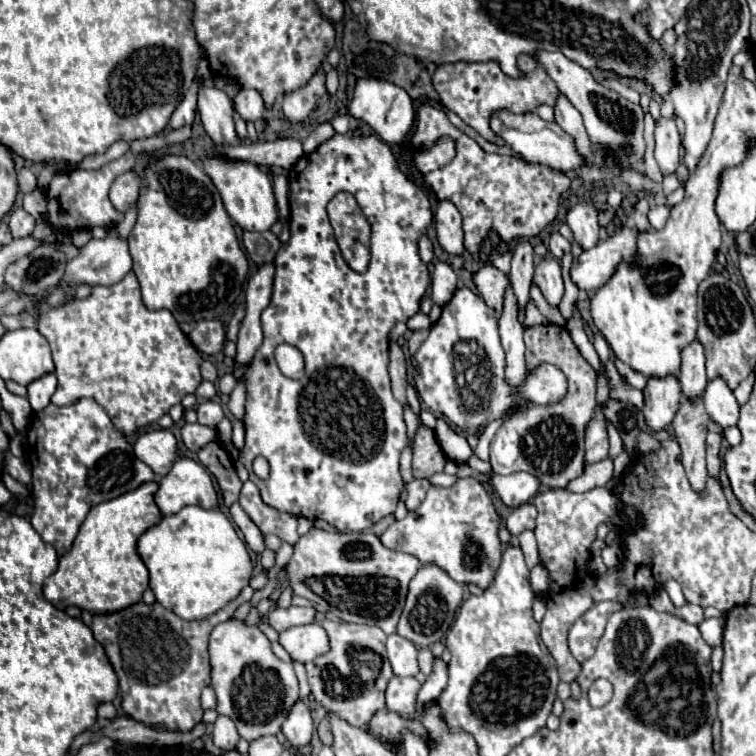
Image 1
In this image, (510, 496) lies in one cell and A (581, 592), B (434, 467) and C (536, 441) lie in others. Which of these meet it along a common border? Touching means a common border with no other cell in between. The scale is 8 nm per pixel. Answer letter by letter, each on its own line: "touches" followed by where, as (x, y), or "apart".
A: touches (535, 494)
B: apart
C: touches (512, 472)

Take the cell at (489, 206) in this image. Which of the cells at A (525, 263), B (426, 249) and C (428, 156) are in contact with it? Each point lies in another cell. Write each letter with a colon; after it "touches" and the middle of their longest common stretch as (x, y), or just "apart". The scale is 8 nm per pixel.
A: touches (523, 237)
B: apart
C: touches (454, 155)

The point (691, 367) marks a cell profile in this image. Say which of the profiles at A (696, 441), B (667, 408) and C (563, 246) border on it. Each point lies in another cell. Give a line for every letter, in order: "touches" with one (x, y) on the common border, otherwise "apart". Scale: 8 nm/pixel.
A: touches (690, 398)
B: touches (680, 385)
C: apart

